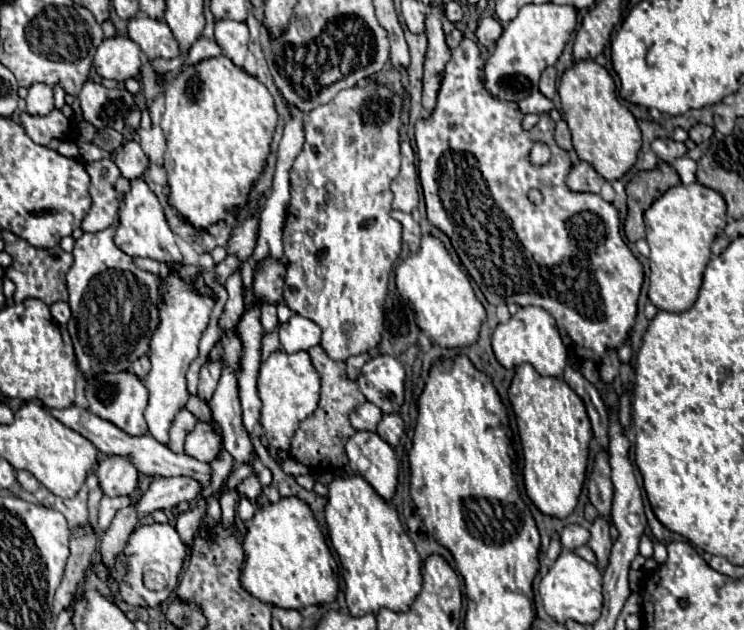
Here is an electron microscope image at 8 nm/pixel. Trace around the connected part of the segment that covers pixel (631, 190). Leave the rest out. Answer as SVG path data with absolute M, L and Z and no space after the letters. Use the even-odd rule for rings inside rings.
M658 163L656 169L639 171L626 185L628 214L624 233L630 242L645 239L644 212L670 187L678 185L680 177L668 163Z

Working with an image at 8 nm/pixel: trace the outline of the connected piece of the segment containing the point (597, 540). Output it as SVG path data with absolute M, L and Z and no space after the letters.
M600 517L590 525L590 541L588 541L588 547L594 551L596 565L598 565L600 571L606 571L610 549L612 549L612 539L610 539L608 529L610 529L610 525L604 519L600 519Z

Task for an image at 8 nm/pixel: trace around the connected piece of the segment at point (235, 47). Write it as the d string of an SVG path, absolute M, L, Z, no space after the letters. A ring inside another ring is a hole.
M218 19L214 27L214 39L232 63L238 67L244 65L244 55L248 49L248 27L244 21L238 23L232 19Z

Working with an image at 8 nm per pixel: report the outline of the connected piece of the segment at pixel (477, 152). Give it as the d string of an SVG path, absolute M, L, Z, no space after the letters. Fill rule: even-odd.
M462 39L460 45L452 49L452 59L446 65L436 111L430 119L416 123L418 171L428 219L450 237L462 265L478 283L488 303L500 305L502 301L512 301L522 307L538 305L546 309L556 319L560 335L566 335L574 343L578 359L602 361L608 349L620 349L630 337L644 281L642 263L634 257L620 235L618 209L612 203L606 203L600 195L572 193L566 187L564 179L572 161L570 155L554 143L554 121L548 113L540 115L534 129L524 131L520 125L524 115L518 105L494 99L486 87L482 87L484 67L486 55L480 45ZM536 141L548 143L552 151L550 161L540 167L534 167L528 161L530 147ZM530 189L538 189L544 195L542 205L532 205L528 201Z

